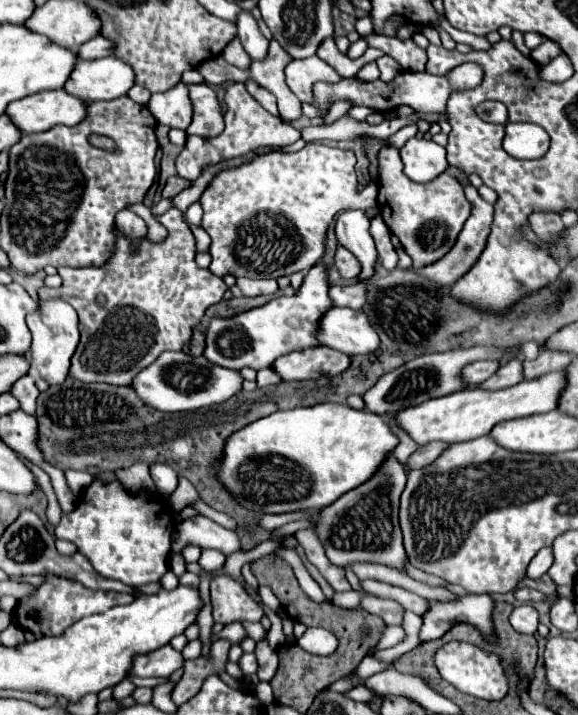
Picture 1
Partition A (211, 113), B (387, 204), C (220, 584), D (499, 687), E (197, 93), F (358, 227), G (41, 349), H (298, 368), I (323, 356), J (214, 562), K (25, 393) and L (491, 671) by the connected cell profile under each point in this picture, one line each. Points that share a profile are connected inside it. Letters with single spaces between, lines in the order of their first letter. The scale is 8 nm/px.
A E
B
C
D L
F
G
H I
J
K

